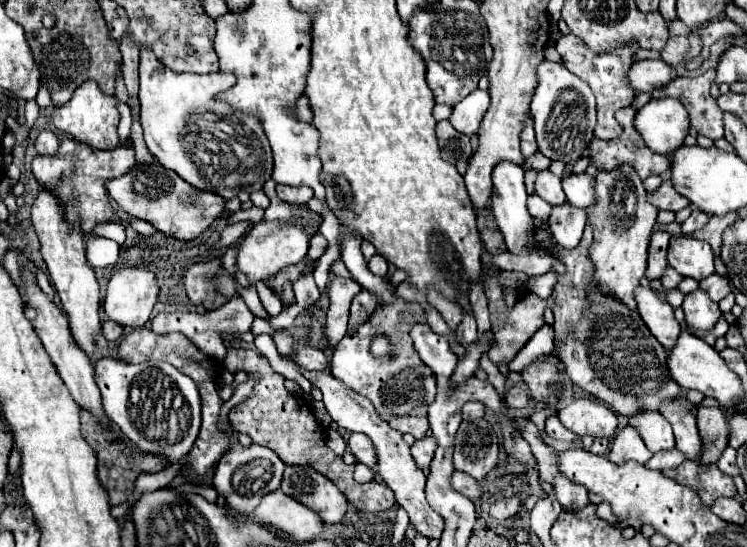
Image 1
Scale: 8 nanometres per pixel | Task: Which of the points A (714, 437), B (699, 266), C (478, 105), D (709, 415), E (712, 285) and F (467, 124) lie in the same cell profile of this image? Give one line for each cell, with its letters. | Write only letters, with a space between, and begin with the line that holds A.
A D
B
C F
E

